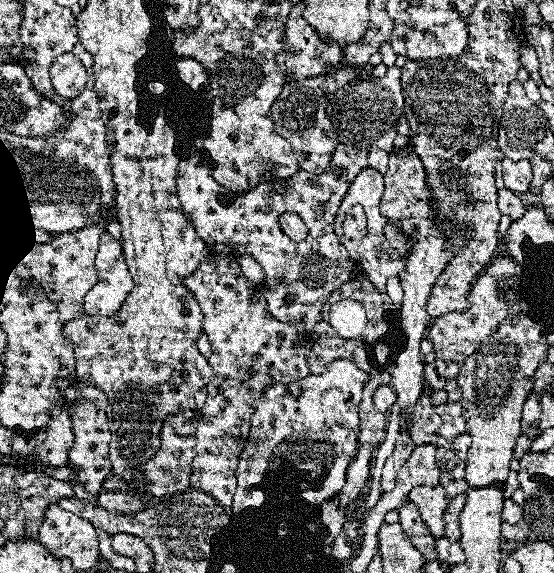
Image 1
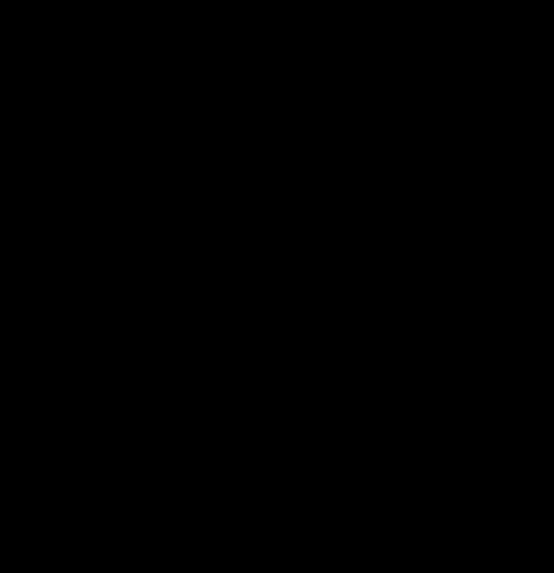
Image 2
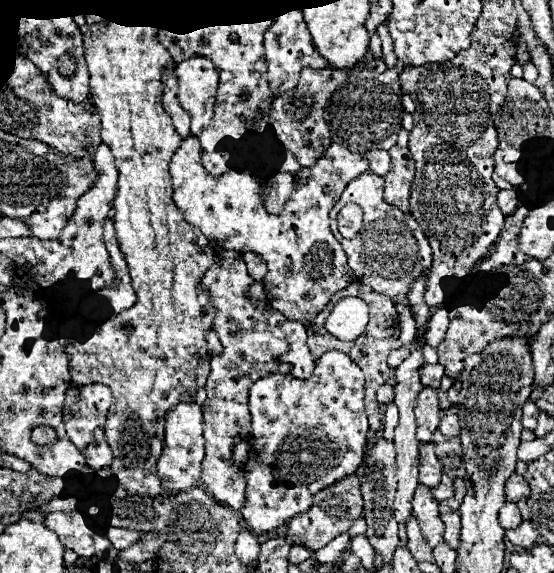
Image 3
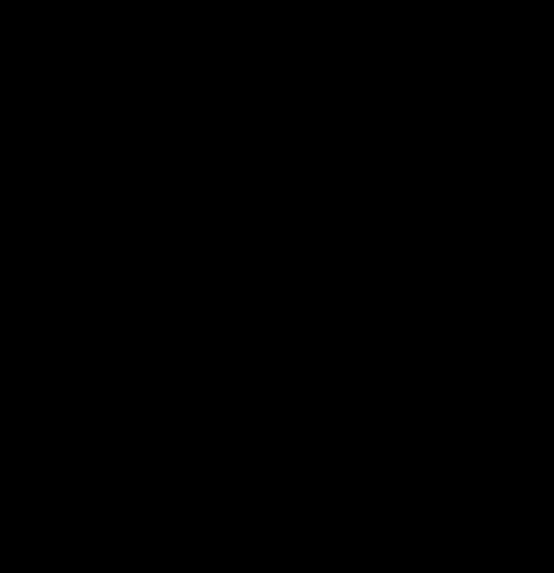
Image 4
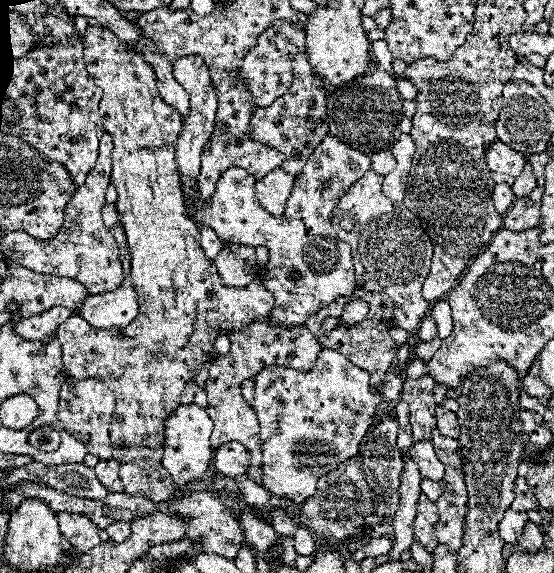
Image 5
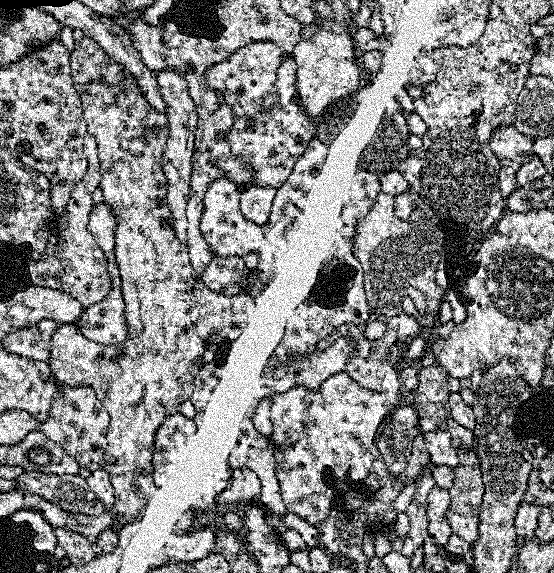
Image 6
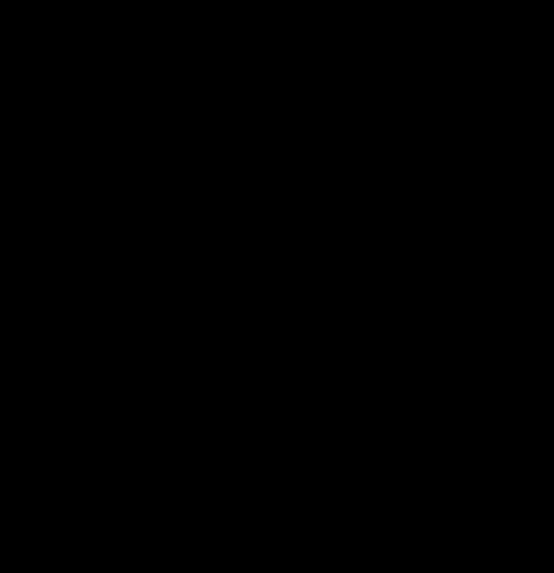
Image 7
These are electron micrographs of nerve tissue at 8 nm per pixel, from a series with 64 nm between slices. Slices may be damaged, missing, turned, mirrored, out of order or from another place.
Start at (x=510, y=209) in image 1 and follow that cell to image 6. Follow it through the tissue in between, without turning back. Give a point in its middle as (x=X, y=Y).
(x=508, y=175)

